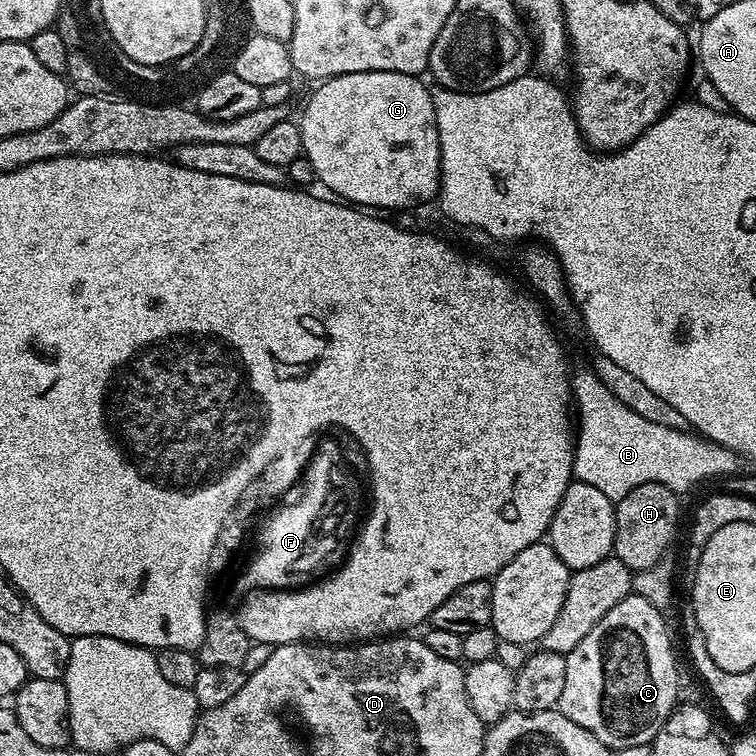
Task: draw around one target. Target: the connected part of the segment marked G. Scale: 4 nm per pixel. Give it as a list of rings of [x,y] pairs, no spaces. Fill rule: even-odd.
[[[359,72],[358,74],[342,74],[325,80],[320,88],[308,100],[304,113],[298,116],[300,133],[302,134],[302,155],[308,159],[310,166],[314,166],[317,181],[329,188],[333,197],[359,206],[364,210],[380,210],[376,208],[412,208],[415,204],[424,204],[427,200],[435,201],[440,191],[440,139],[436,125],[436,111],[432,101],[432,92],[423,84],[420,76],[407,76],[397,72]]]

